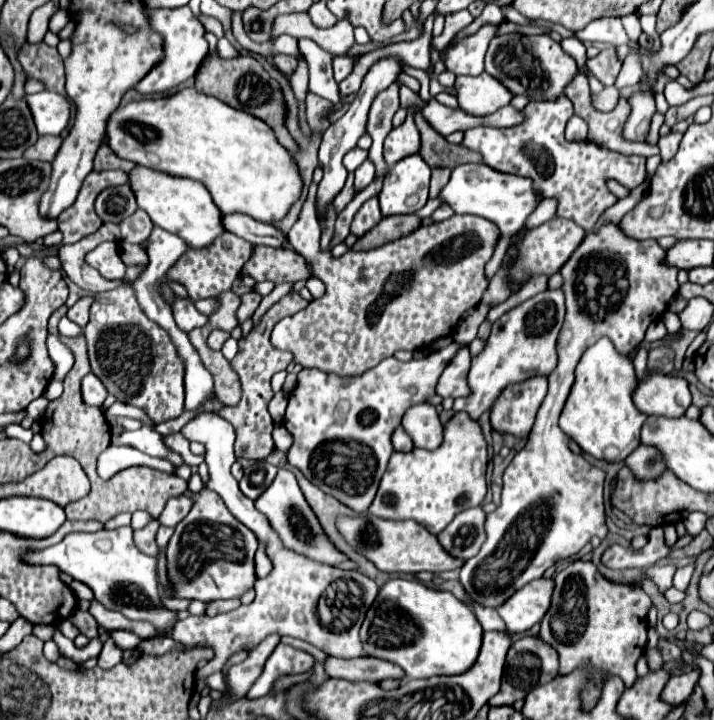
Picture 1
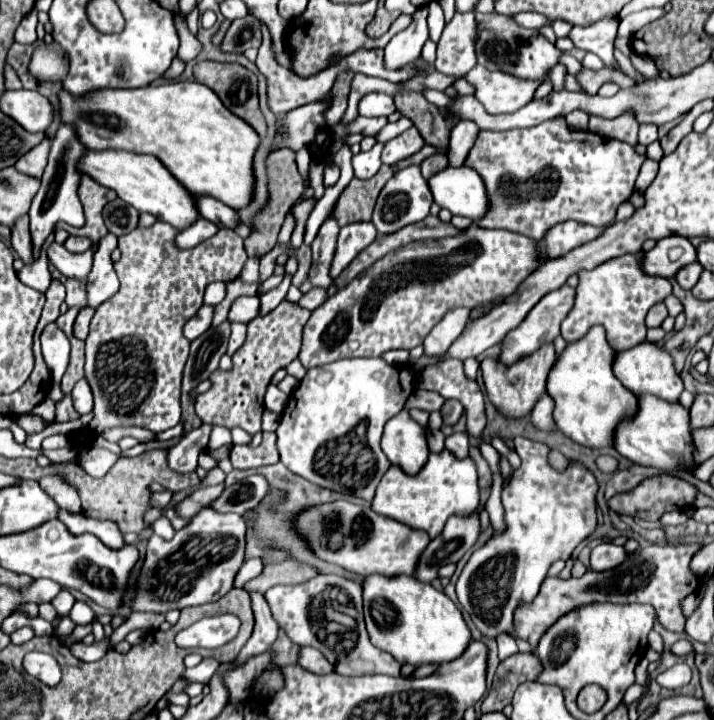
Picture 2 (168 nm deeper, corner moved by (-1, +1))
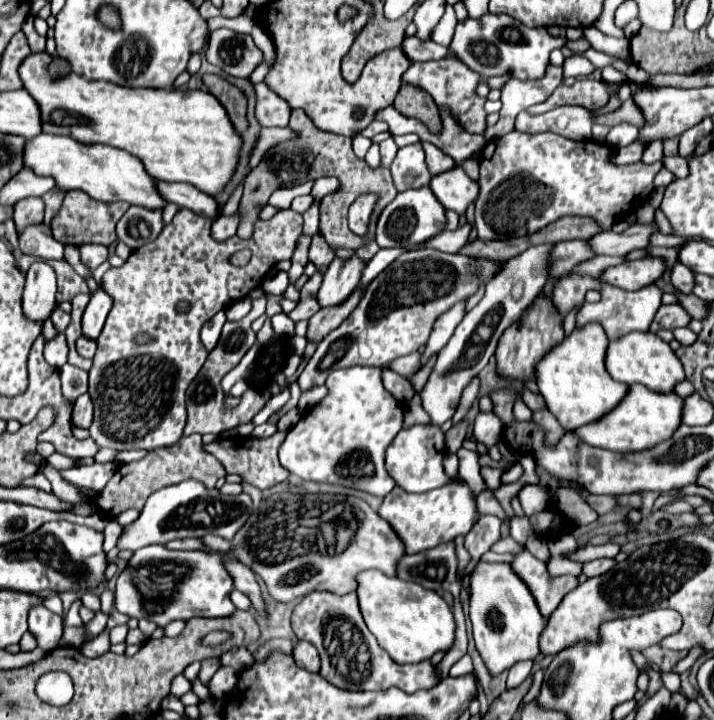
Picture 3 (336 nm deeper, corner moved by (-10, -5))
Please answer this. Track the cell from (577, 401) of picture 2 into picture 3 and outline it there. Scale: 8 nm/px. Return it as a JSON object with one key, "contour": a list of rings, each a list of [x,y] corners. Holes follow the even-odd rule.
{"contour":[[[588,324],[574,328],[564,342],[556,344],[538,364],[536,364],[536,384],[556,420],[566,430],[576,430],[592,420],[610,412],[628,392],[626,384],[612,380],[604,368],[604,356],[608,348],[606,332],[600,324]]]}

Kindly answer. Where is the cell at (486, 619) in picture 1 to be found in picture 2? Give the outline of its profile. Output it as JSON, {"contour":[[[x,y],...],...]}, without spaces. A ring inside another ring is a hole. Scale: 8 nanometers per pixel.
{"contour":[[[499,634],[499,636],[497,636],[497,644],[499,644],[499,658],[501,658],[501,660],[505,660],[505,658],[509,658],[511,654],[517,652],[517,644],[515,644],[515,638],[513,638],[513,636]]]}

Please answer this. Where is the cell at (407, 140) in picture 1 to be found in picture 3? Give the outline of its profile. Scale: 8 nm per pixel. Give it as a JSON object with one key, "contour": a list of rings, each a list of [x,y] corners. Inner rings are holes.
{"contour":[[[412,144],[404,146],[398,150],[392,166],[390,166],[394,186],[398,192],[410,190],[410,188],[420,188],[430,182],[430,172],[424,162],[424,150],[422,144]]]}

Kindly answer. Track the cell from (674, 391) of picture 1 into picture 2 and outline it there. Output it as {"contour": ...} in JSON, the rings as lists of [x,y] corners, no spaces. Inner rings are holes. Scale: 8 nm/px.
{"contour":[[[647,340],[641,342],[639,346],[635,346],[635,348],[617,352],[613,372],[619,378],[619,382],[627,390],[631,390],[635,396],[653,394],[653,396],[659,396],[661,400],[667,400],[667,402],[679,402],[679,396],[683,392],[683,380],[675,372],[671,356],[667,356],[667,352],[663,352],[663,348],[659,348],[659,346],[655,346]]]}

